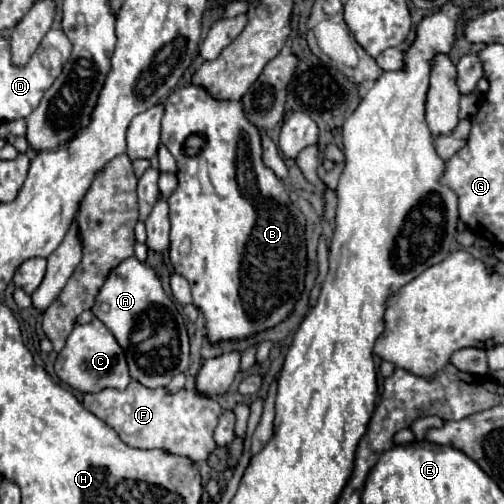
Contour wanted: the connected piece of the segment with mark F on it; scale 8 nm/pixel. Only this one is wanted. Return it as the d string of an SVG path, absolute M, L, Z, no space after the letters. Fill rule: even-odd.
M132 379L122 391L102 389L100 393L86 393L82 397L82 405L106 421L130 447L164 449L184 455L194 463L208 459L208 455L216 449L212 431L218 423L222 407L212 397L196 393L196 389L180 389L178 393L170 393L166 387L148 389Z

